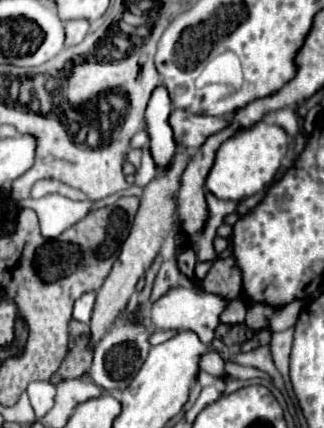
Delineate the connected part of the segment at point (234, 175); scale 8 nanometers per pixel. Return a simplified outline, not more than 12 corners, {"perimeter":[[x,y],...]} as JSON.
{"perimeter":[[259,121],[221,143],[205,187],[219,199],[261,193],[289,137]]}

